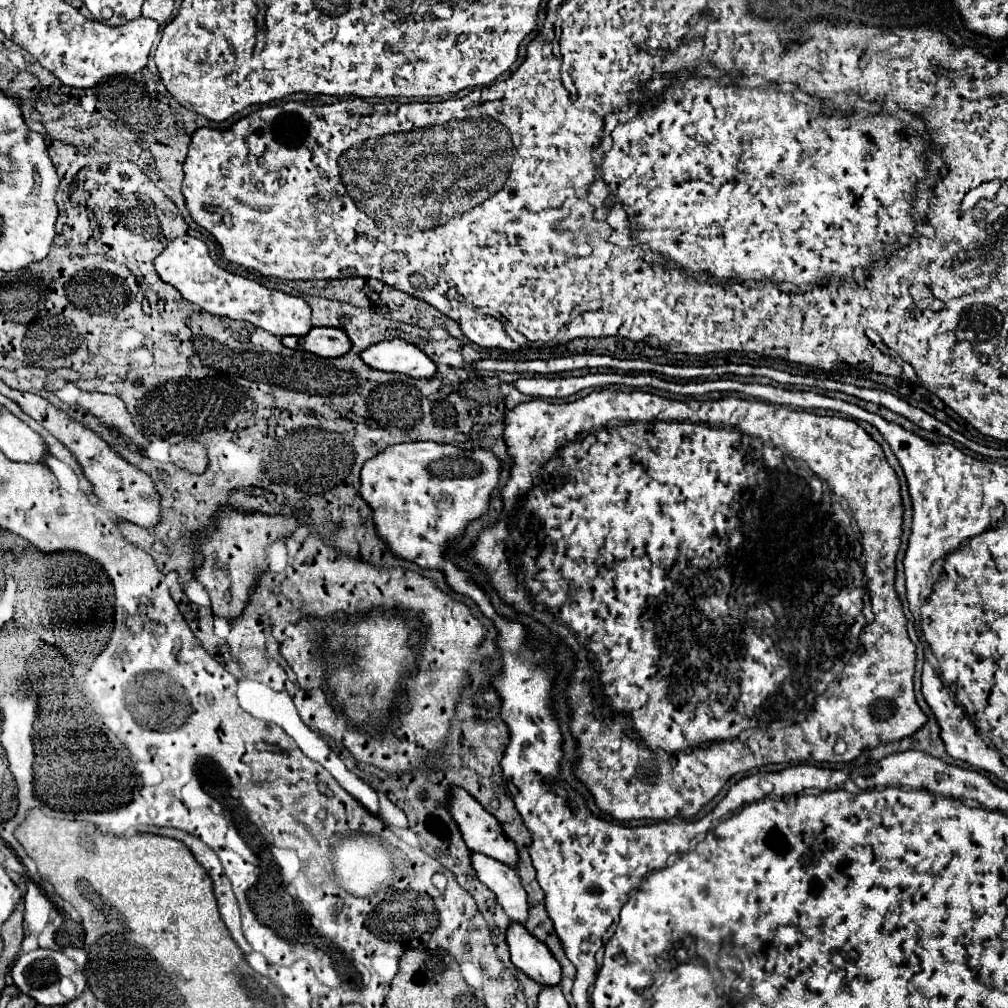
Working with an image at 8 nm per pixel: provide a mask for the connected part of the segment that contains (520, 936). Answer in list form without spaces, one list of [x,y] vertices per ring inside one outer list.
[[[510,924],[506,932],[506,940],[510,946],[510,958],[516,968],[520,968],[530,980],[538,982],[540,986],[558,986],[560,984],[560,964],[550,954],[550,950],[528,934],[524,926]]]

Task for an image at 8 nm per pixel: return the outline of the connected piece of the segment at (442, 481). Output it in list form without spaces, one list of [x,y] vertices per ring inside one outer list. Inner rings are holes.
[[[436,442],[396,444],[364,464],[360,474],[360,496],[374,508],[374,524],[378,528],[378,534],[388,542],[396,556],[416,562],[422,568],[442,570],[446,574],[446,582],[456,592],[470,596],[472,582],[468,580],[466,572],[456,568],[456,564],[446,558],[446,548],[450,540],[458,540],[464,534],[466,526],[472,520],[478,520],[488,512],[492,492],[498,486],[500,470],[502,462],[488,450],[462,450],[452,444]]]

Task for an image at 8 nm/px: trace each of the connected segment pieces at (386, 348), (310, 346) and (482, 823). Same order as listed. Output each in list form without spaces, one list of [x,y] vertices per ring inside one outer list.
[[[402,338],[370,346],[360,354],[360,358],[368,366],[384,372],[400,372],[412,378],[436,376],[436,364],[418,346],[404,342]]]
[[[312,328],[304,338],[292,338],[284,336],[282,344],[292,350],[306,350],[322,358],[336,358],[344,356],[350,348],[352,342],[342,328]]]
[[[452,790],[450,810],[452,810],[452,816],[456,818],[456,824],[460,826],[462,838],[464,838],[466,846],[470,848],[470,852],[486,854],[486,856],[490,856],[490,858],[494,858],[494,860],[498,860],[498,862],[504,862],[506,866],[516,868],[516,864],[518,864],[516,844],[504,834],[500,822],[498,822],[490,812],[486,812],[466,790]]]

